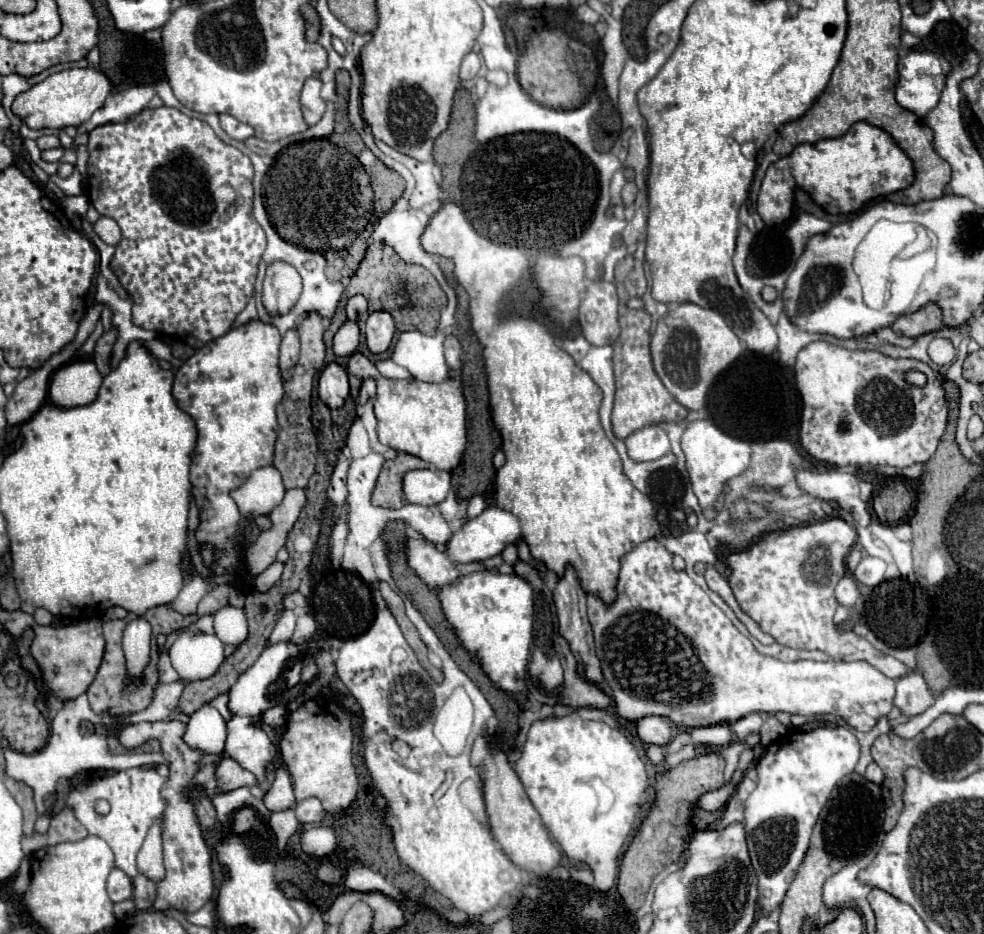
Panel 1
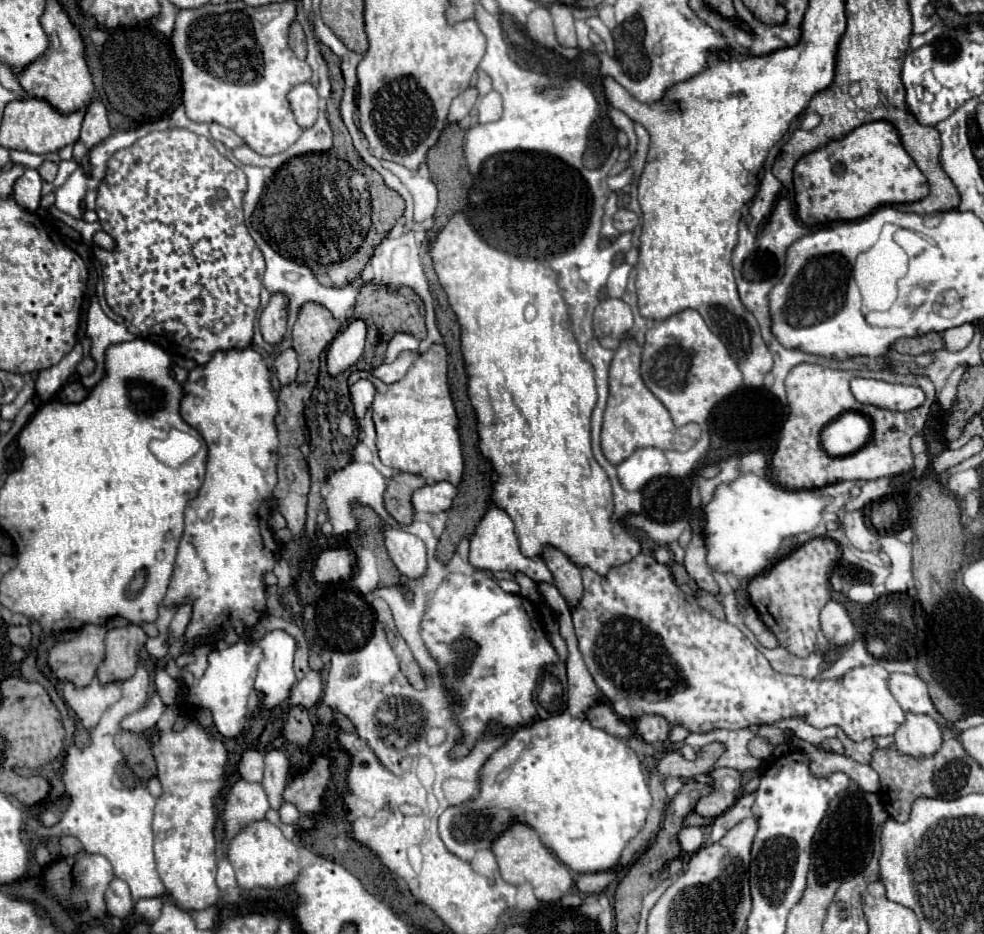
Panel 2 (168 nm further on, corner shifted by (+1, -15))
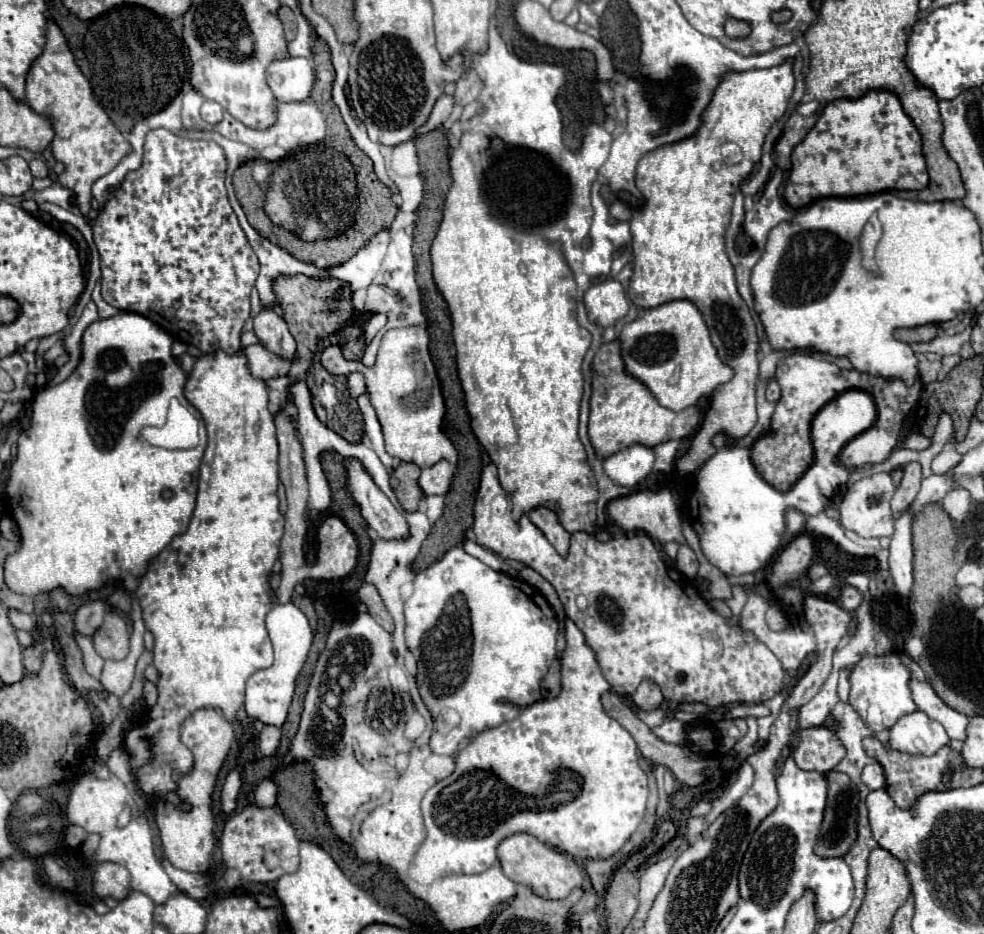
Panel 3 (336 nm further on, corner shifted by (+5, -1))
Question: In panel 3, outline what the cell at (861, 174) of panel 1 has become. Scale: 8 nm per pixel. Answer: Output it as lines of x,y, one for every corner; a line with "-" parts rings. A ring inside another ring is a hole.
873,89
859,99
837,99
827,103
815,127
793,149
791,159
793,167
783,197
787,205
793,209
807,207
823,197
857,197
881,191
907,191
907,189
919,191
929,185
921,135
911,117
903,111
899,97
891,91

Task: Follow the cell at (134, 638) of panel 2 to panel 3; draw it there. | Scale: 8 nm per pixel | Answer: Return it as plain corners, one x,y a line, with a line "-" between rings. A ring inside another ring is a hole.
113,611
105,617
103,625
93,635
95,651
103,659
123,659
129,653
129,629
127,623

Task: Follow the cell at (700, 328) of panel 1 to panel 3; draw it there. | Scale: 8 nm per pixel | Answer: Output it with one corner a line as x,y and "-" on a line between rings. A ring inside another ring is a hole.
685,299
641,311
635,321
623,327
617,341
621,343
625,371
639,379
659,405
671,411
683,411
695,405
733,377
733,369
717,357
699,309

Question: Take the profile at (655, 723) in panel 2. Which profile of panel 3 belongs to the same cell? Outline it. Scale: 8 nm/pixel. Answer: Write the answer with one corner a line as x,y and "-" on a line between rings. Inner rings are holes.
643,681
637,691
633,693
633,701
639,709
657,709
663,705
663,693
659,689
659,685
655,685
653,681

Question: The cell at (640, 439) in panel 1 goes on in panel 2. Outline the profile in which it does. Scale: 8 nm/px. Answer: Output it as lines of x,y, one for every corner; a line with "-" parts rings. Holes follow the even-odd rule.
645,447
633,451
625,461
619,463
617,473
627,491
637,491
655,477
663,477
669,471
665,451
657,447

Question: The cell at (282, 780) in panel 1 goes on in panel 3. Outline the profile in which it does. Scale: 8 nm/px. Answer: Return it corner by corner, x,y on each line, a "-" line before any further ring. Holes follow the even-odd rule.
265,725
259,731
259,751
263,755
273,755
279,747
279,739
281,739
281,729
273,725

